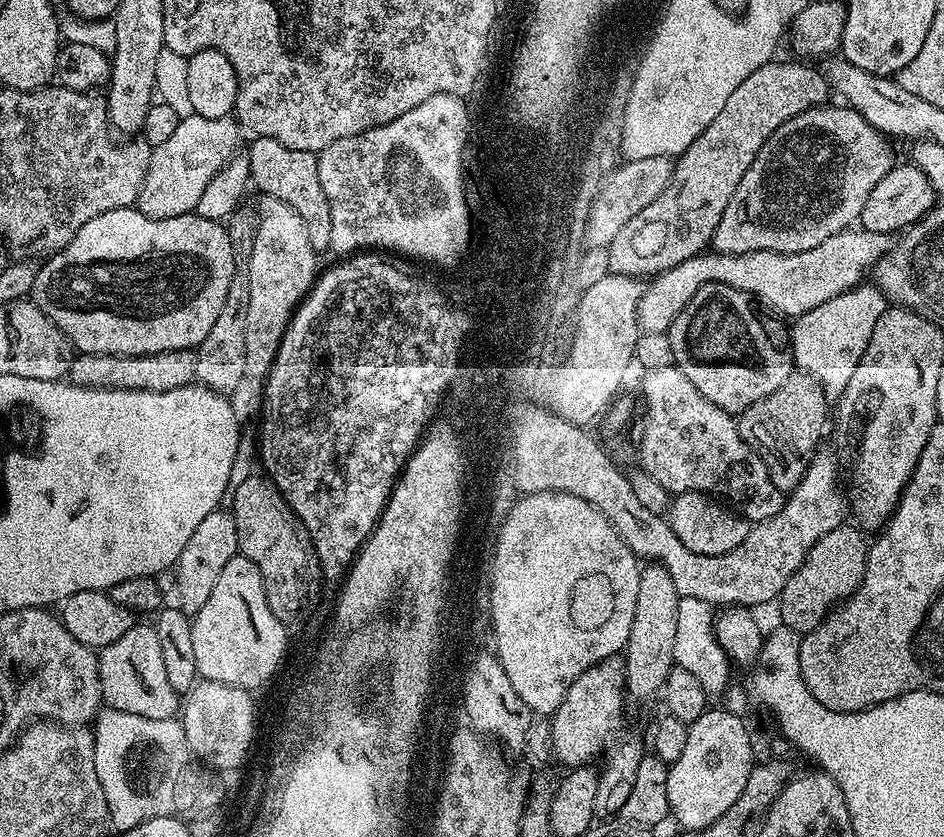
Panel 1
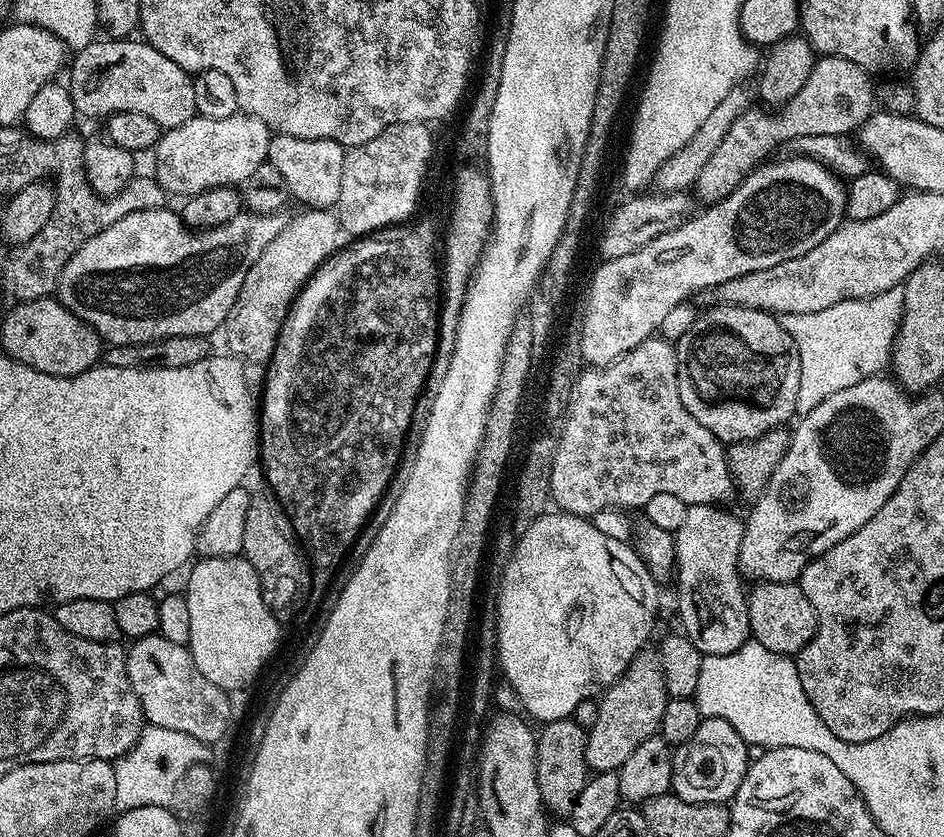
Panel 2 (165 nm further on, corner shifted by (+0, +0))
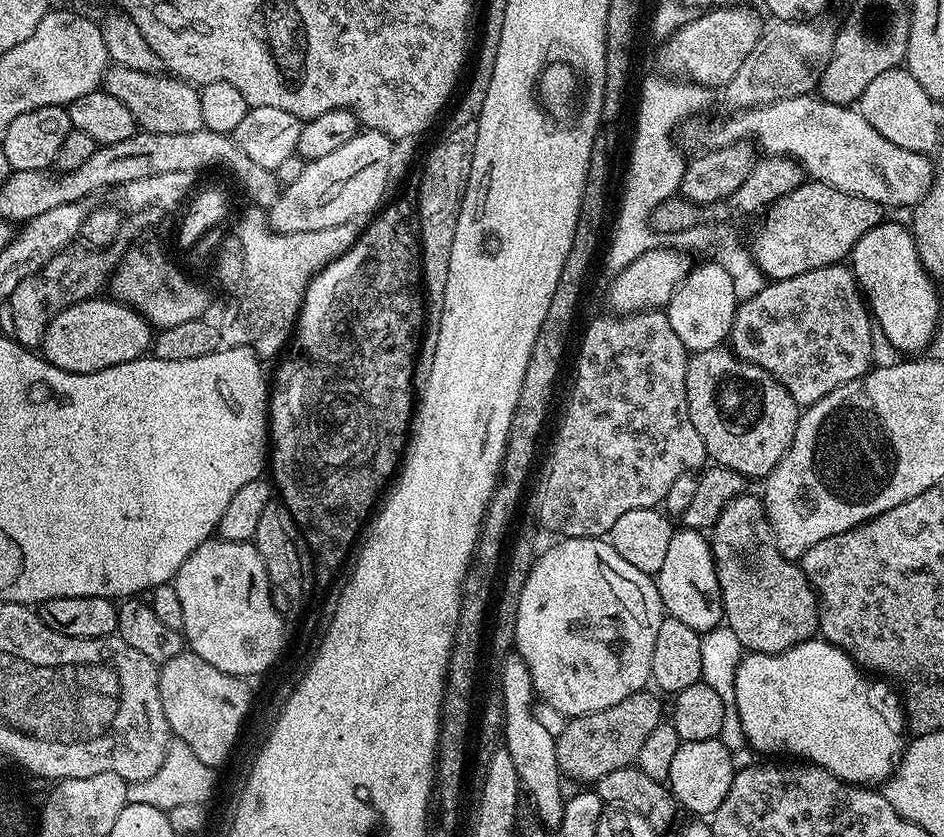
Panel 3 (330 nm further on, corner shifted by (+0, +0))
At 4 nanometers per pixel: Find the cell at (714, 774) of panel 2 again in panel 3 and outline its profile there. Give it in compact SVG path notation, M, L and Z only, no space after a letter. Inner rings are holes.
M720 739L706 742L682 742L670 765L670 774L666 784L676 803L696 818L708 818L723 804L730 790L732 777L737 770L731 765L731 750ZM705 816L705 817L704 817Z

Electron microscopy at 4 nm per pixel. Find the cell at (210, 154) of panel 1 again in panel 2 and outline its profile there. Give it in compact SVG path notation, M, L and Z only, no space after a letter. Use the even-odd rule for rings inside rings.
M237 114L230 118L210 118L196 115L193 120L177 128L169 128L160 137L154 155L160 159L158 179L169 193L181 192L181 197L198 196L207 188L227 188L244 186L260 166L268 160L270 142L274 133L258 118L247 114Z

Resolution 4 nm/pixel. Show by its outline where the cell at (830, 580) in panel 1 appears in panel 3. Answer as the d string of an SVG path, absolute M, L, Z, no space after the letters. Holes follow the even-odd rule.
M745 494L731 500L722 510L722 514L718 514L716 523L710 529L710 543L721 592L723 623L727 631L736 635L741 649L762 654L778 654L817 635L817 593L813 591L801 565L797 561L787 560L778 550L772 528L768 525L768 516L764 513L763 499L759 495Z

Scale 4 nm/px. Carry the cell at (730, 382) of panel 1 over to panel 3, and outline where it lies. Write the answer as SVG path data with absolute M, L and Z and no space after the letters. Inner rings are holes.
M728 346L689 355L686 402L690 410L690 422L694 422L694 430L702 434L708 460L712 464L721 464L730 470L736 470L745 478L767 478L772 473L794 438L794 430L798 426L801 414L801 409L790 398L787 390L770 373L762 370L757 364L740 359Z

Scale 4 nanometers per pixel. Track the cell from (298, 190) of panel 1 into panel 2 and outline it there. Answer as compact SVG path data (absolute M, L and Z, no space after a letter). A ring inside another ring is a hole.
M273 135L268 151L268 160L278 168L289 187L293 201L302 200L309 209L335 209L340 202L342 170L344 169L344 145L322 138L294 138Z

